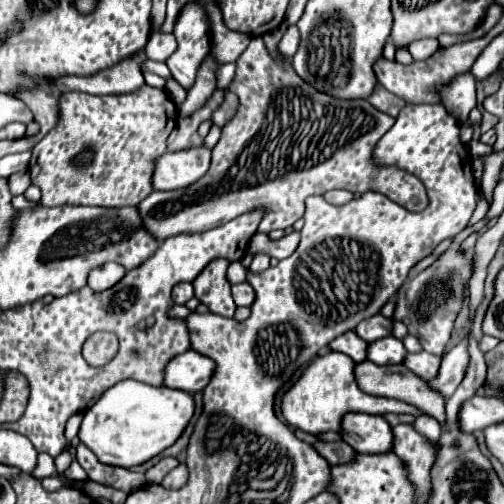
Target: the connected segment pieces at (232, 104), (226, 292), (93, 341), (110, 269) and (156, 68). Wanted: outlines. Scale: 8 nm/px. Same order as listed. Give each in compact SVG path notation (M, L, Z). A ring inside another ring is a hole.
M228 91L222 107L220 107L218 111L214 111L212 119L214 119L214 123L216 123L218 127L224 127L224 125L236 115L236 111L238 111L238 97L236 97L232 91ZM216 119L218 119L218 121L216 121Z
M214 259L204 267L204 271L192 281L194 295L216 315L234 317L236 305L230 291L230 281L226 277L228 259Z
M96 333L92 337L88 337L88 341L84 343L84 359L92 365L92 367L100 367L106 365L118 351L118 339L112 333Z
M106 263L90 271L88 287L94 291L106 291L112 285L116 285L124 275L126 275L126 269L120 263Z
M150 59L142 63L142 71L150 71L150 73L156 73L156 75L160 75L160 77L164 77L164 79L168 79L168 77L170 77L170 69L166 67L166 63L150 61Z

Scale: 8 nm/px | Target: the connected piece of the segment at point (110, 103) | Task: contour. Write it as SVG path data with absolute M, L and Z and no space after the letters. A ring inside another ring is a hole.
M148 85L136 93L128 95L86 95L86 93L68 93L60 101L60 121L32 151L34 161L30 163L32 183L42 189L44 207L60 205L90 205L90 207L130 207L140 203L152 193L152 173L156 161L168 153L168 123L176 123L176 107L165 90ZM92 149L90 165L74 165L74 159L80 153Z

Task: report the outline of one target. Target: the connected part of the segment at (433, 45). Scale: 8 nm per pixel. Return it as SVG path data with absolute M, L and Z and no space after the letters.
M426 38L410 44L408 51L415 61L425 60L433 55L439 48L439 41L434 38Z

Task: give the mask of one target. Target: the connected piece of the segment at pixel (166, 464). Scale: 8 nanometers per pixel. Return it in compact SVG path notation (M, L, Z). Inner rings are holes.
M174 457L160 459L152 469L146 471L146 481L148 483L160 483L174 467L178 467L178 459L174 459Z

